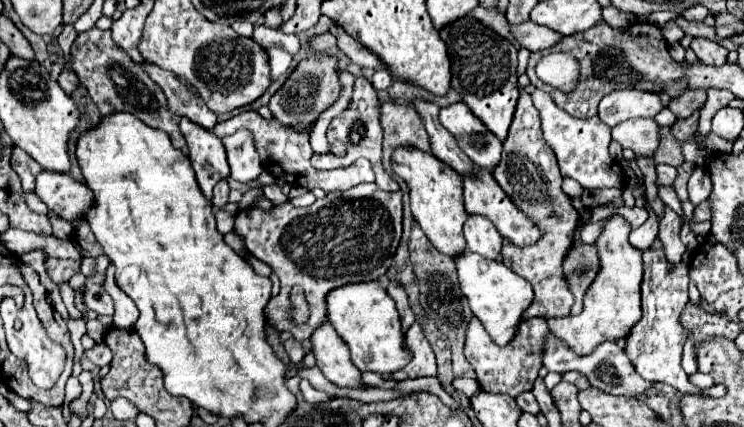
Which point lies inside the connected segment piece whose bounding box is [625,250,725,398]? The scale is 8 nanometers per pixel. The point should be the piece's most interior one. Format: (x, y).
(655, 345)

